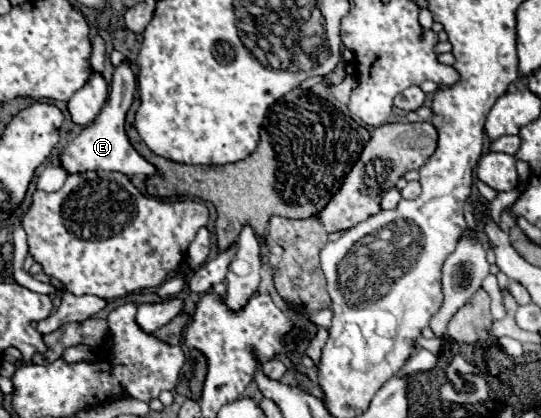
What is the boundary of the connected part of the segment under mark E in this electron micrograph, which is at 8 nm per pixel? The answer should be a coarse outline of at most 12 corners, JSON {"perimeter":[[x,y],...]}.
{"perimeter":[[123,60],[109,98],[59,152],[67,174],[155,168],[125,134],[137,78]]}

